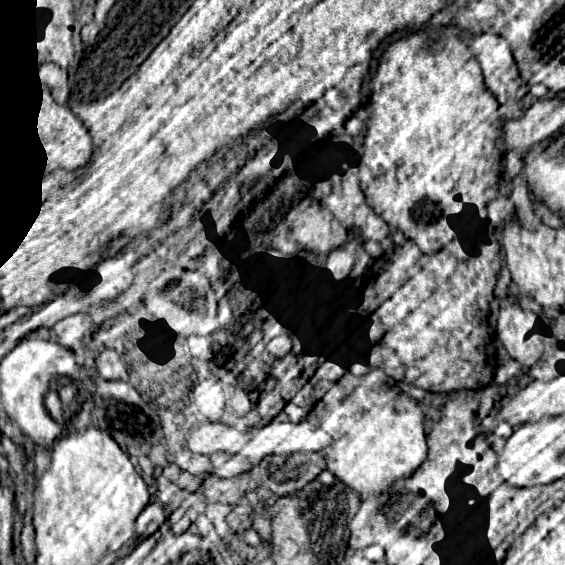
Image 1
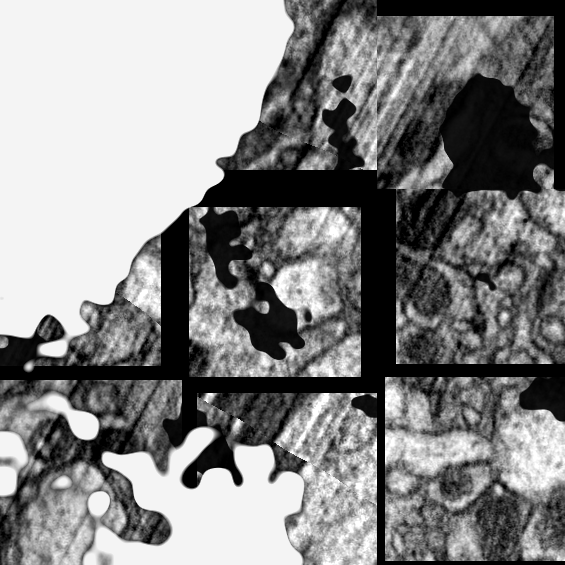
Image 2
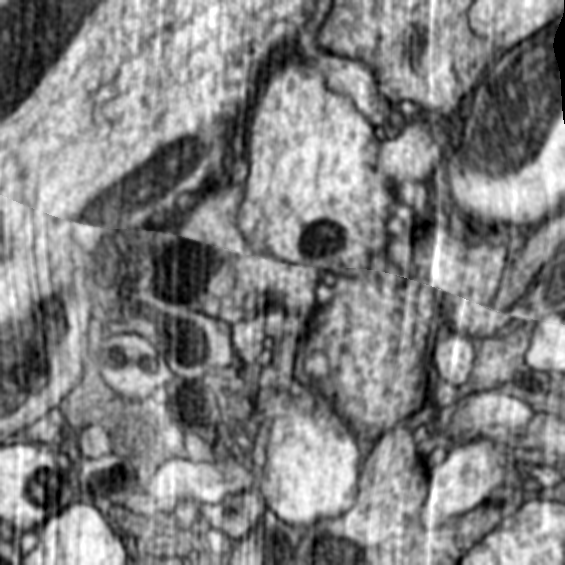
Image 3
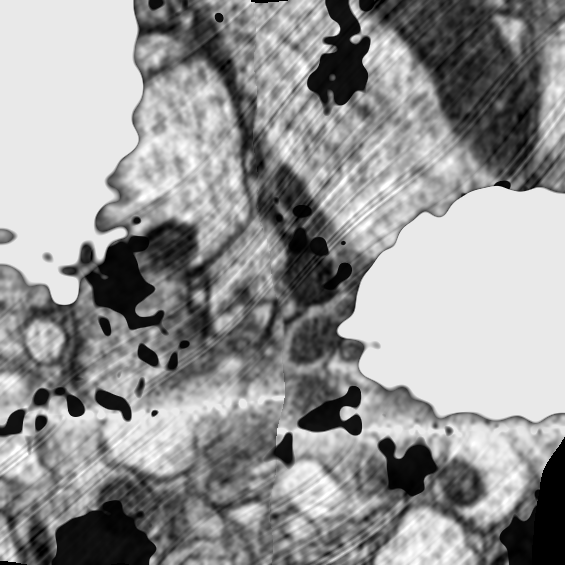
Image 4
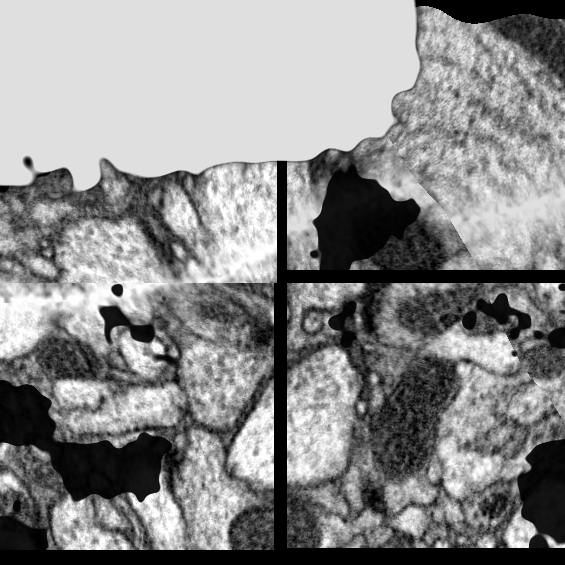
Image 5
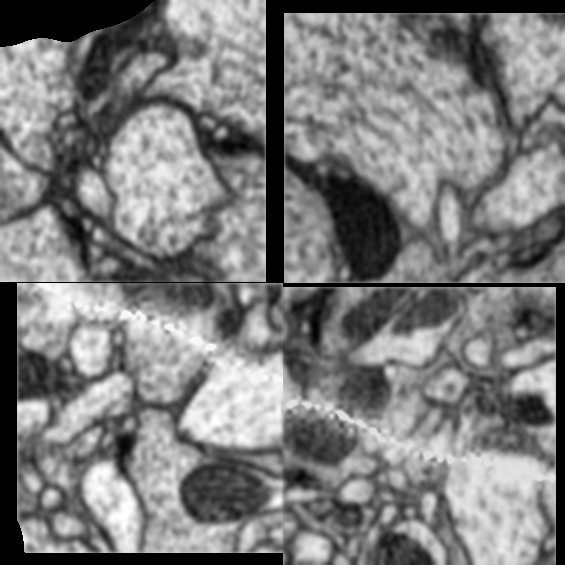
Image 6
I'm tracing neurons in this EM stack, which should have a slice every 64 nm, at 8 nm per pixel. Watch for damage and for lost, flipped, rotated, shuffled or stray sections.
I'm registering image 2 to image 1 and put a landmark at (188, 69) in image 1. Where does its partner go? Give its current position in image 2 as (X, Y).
(336, 488)

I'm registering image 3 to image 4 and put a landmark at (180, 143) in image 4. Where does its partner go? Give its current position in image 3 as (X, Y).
(316, 151)

